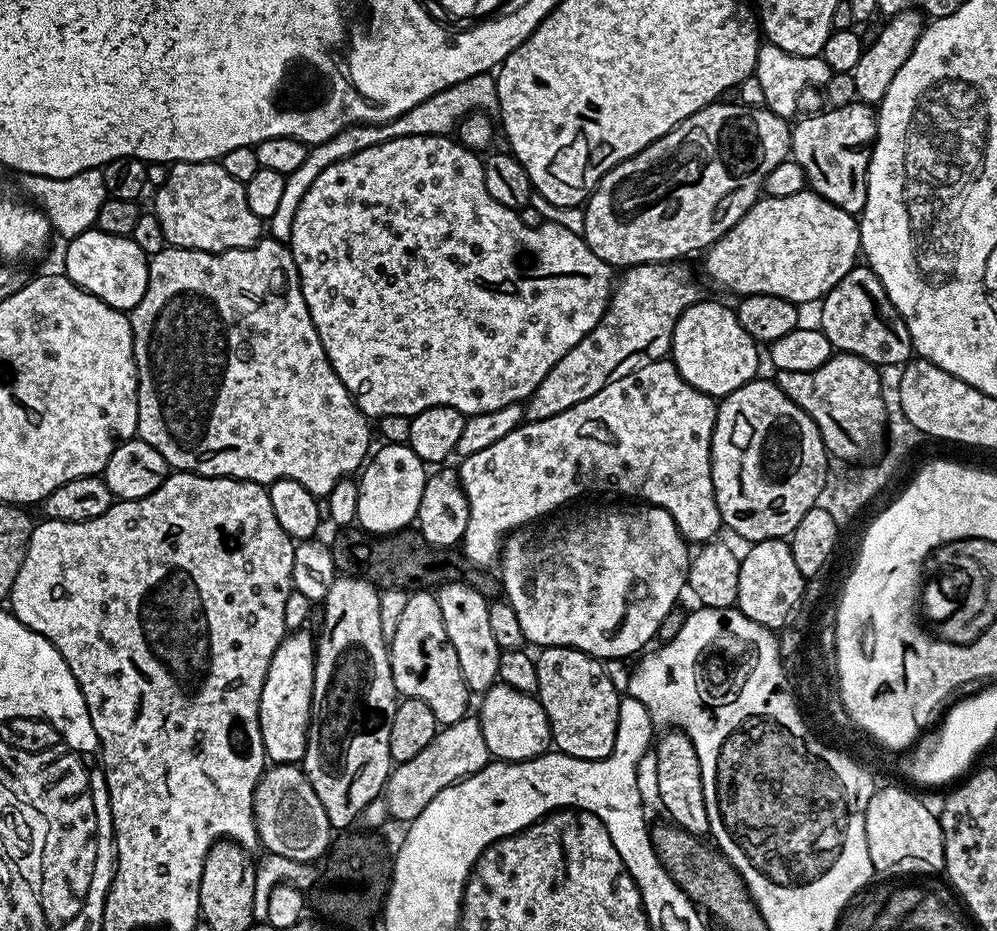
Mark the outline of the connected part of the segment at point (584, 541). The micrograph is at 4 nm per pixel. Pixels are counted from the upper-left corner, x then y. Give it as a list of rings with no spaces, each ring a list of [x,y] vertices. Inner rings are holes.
[[[647,502],[629,504],[632,504],[629,508],[600,508],[597,512],[584,512],[581,516],[561,515],[556,518],[561,518],[561,520],[553,519],[548,522],[553,522],[553,524],[545,523],[543,525],[545,528],[541,532],[536,529],[539,527],[532,526],[527,530],[517,530],[505,539],[498,561],[498,575],[502,581],[503,595],[508,604],[514,606],[514,614],[518,614],[518,623],[522,625],[525,641],[529,645],[536,644],[537,649],[573,648],[574,650],[582,650],[586,655],[595,656],[597,660],[603,662],[606,660],[624,660],[632,655],[632,657],[635,657],[637,654],[643,653],[656,640],[656,631],[663,618],[677,607],[676,599],[679,598],[680,591],[685,591],[688,582],[690,550],[688,552],[689,545],[686,543],[683,534],[678,530],[674,518],[670,518],[670,514],[666,514],[666,510],[662,510],[657,504]]]

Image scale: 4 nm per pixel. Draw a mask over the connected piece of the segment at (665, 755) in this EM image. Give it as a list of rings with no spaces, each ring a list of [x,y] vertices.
[[[671,729],[668,731],[661,739],[660,737],[657,739],[655,748],[654,748],[654,756],[656,752],[656,790],[658,792],[658,796],[660,798],[660,802],[663,808],[666,810],[667,816],[677,827],[687,830],[688,833],[692,833],[695,836],[703,837],[709,833],[709,816],[706,814],[706,806],[705,806],[705,794],[702,792],[702,776],[701,776],[701,764],[698,762],[698,754],[697,751],[694,750],[693,742],[691,738],[686,735],[684,732],[681,732],[680,729]]]

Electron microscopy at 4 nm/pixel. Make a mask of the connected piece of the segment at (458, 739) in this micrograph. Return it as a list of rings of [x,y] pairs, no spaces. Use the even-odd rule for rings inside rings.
[[[469,714],[458,722],[443,725],[437,731],[435,738],[416,755],[410,762],[395,765],[388,775],[388,783],[382,793],[388,804],[388,815],[393,821],[410,822],[430,806],[430,802],[446,786],[465,780],[474,775],[490,762],[486,738],[482,734],[482,726],[475,715]]]

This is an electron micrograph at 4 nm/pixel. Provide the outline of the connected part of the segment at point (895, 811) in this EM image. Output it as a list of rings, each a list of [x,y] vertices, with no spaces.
[[[877,787],[872,793],[870,798],[870,806],[866,806],[866,846],[870,850],[870,862],[872,863],[873,873],[880,874],[885,872],[888,876],[928,876],[931,872],[937,872],[937,874],[944,871],[944,839],[942,838],[942,826],[938,819],[937,813],[932,812],[915,796],[912,792],[907,792],[904,788],[880,788]]]

